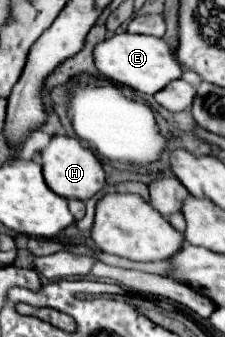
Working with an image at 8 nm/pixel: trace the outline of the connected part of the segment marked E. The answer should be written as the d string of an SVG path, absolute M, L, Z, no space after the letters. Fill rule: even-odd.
M112 34L110 38L98 42L94 46L94 64L106 78L144 94L156 94L182 74L182 66L162 38L138 34Z

